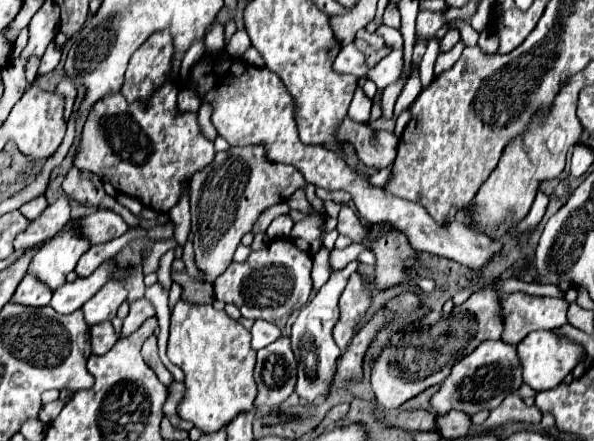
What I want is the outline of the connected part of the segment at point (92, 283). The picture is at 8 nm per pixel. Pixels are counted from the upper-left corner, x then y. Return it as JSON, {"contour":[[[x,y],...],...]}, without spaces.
{"contour":[[[109,259],[107,263],[103,263],[95,273],[91,273],[89,277],[85,279],[77,279],[73,283],[65,283],[61,285],[55,293],[53,293],[53,299],[51,299],[51,307],[61,313],[61,315],[69,315],[77,309],[83,307],[85,301],[89,301],[97,291],[99,287],[103,287],[109,277],[111,277],[111,271],[115,271],[117,263],[113,259]]]}

